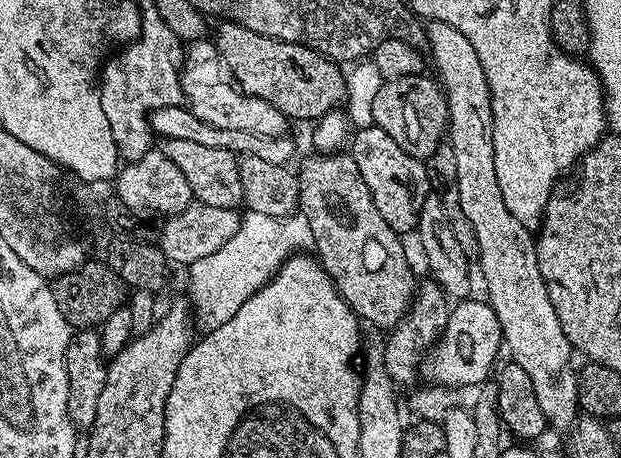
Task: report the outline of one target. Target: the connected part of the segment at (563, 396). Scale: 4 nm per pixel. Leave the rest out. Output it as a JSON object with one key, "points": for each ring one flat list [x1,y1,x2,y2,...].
{"points":[[432,21,426,25,426,44,428,57,434,60,434,69,441,89,447,98,447,115,449,117,448,144,456,151,456,179,460,182,460,207,464,207,464,215,472,222,476,231,476,243,480,243,480,255,477,264,482,265,482,277,486,280,486,293,492,311,496,311,496,319,500,319,502,344,509,360,515,361,532,379,532,387,536,391,536,399,540,399,540,411,544,411,549,428,569,430,580,417,578,403,578,378,575,370,569,369,572,350,564,335,564,327,560,327,560,319,556,319,556,311,552,301,548,299,548,291,544,279,540,275,538,256,534,250,535,238,531,230,526,229,508,211,504,199,500,196,500,183,496,183,496,159,492,151,492,95,488,81,484,79,484,67,480,67,480,58,476,56,476,47,468,43,468,38,460,35,456,27,448,27,448,23]]}

